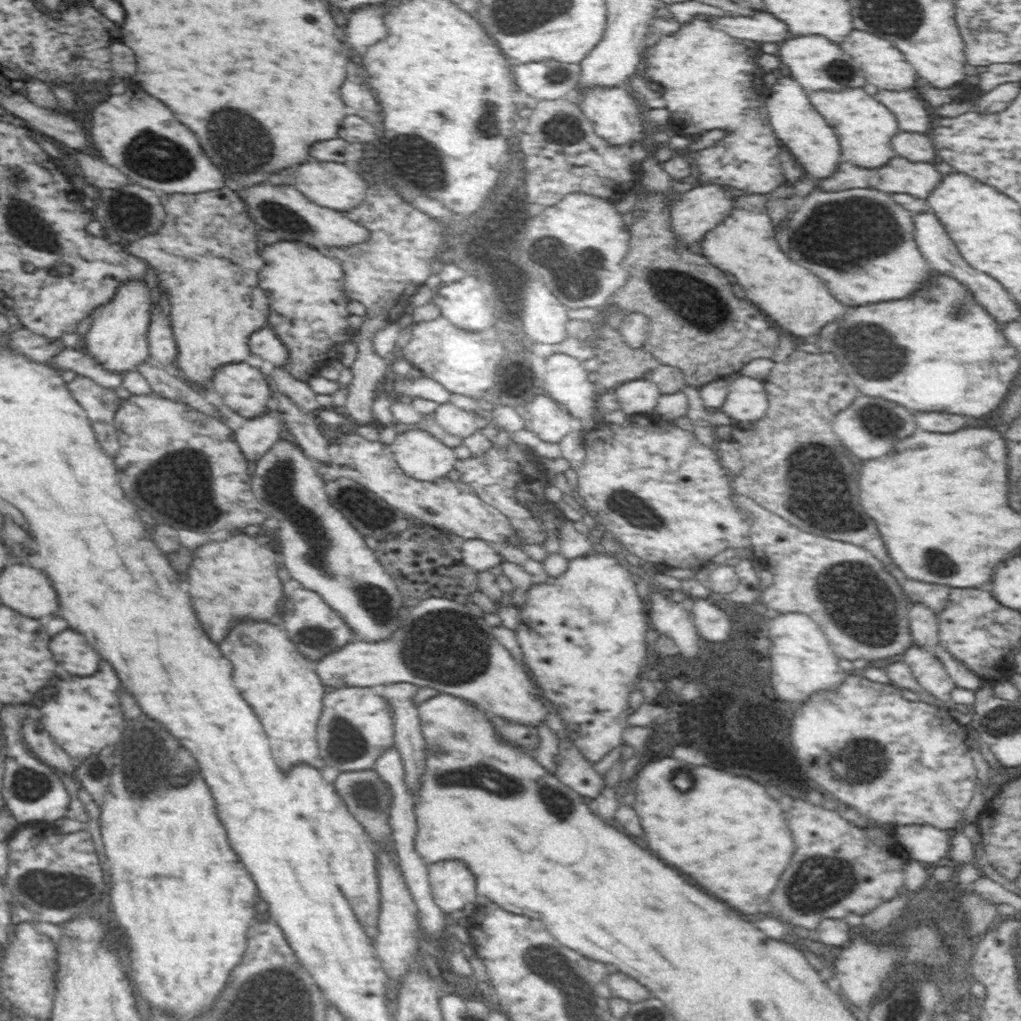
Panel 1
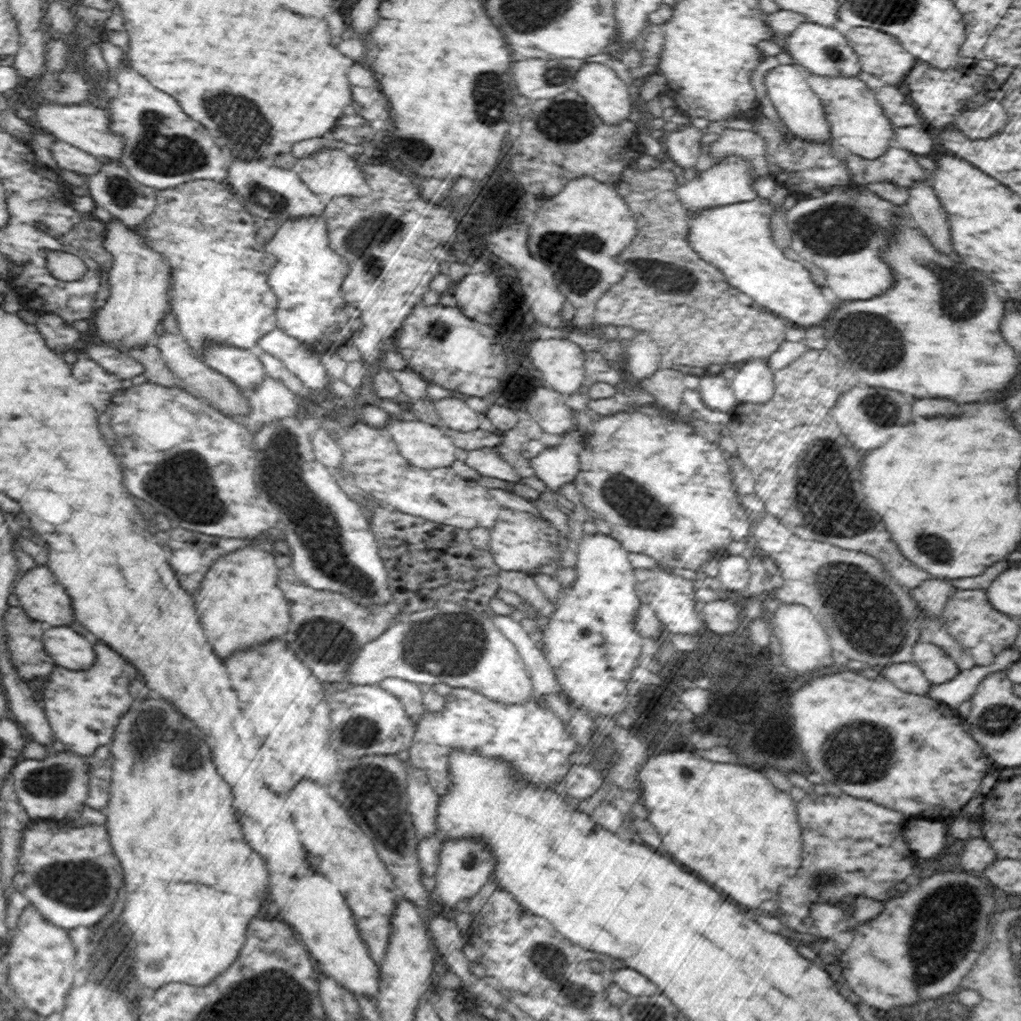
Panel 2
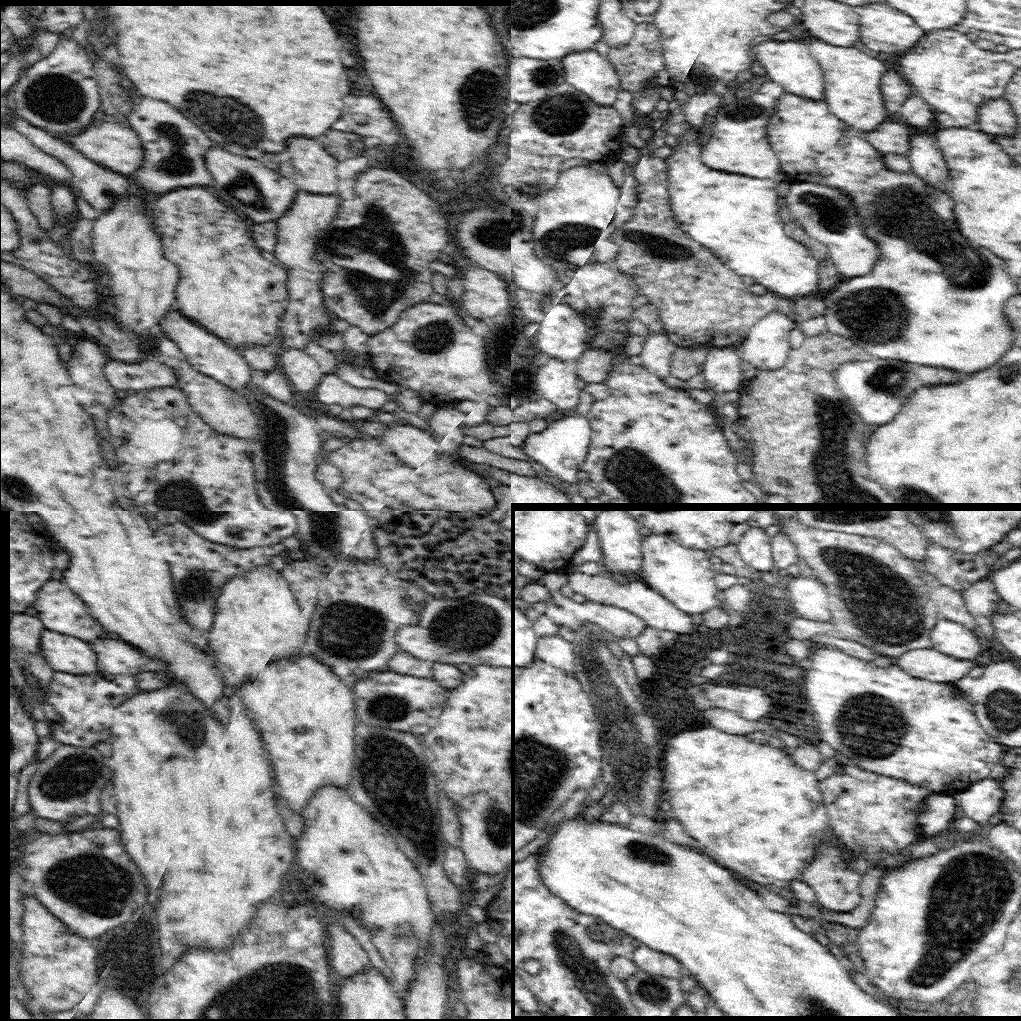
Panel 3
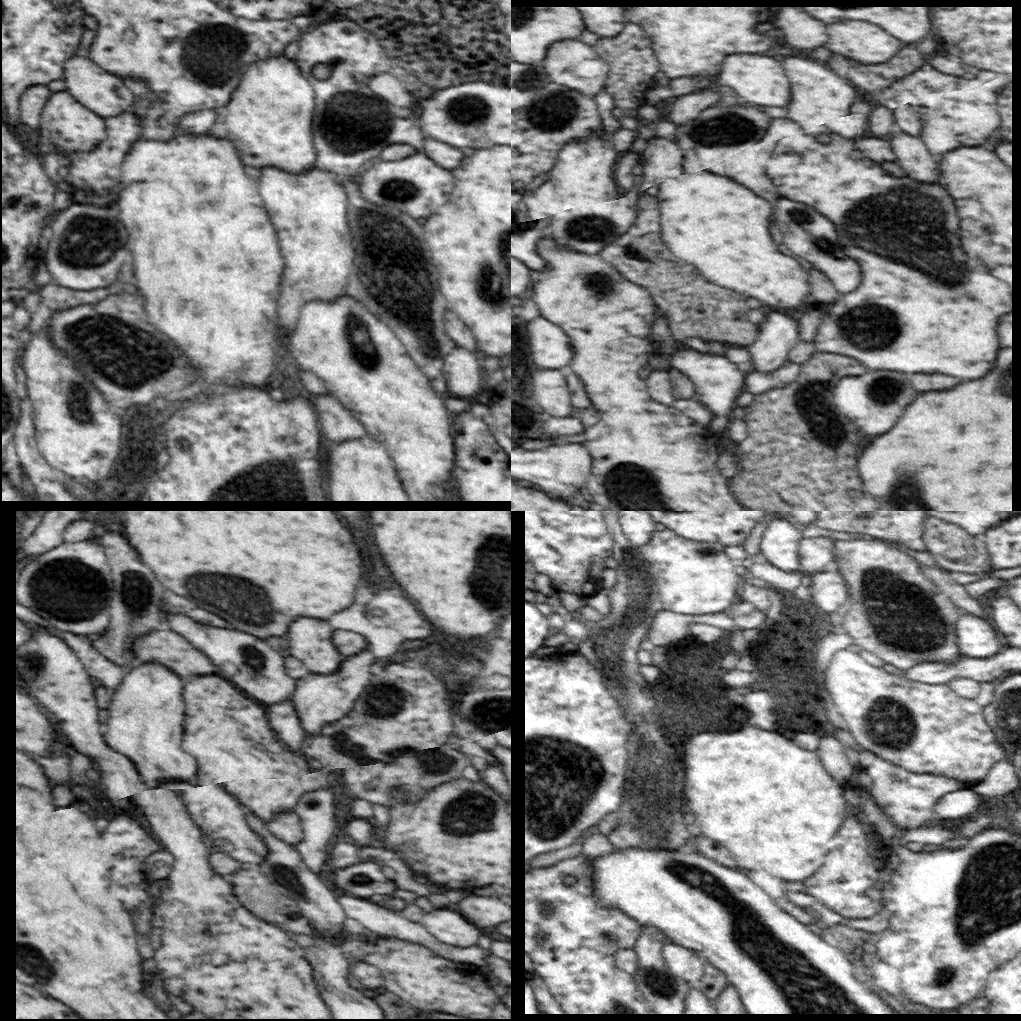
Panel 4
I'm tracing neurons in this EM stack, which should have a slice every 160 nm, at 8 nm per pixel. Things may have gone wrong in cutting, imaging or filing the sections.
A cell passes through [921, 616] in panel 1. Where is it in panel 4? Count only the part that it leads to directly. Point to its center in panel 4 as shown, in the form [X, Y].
[953, 548]

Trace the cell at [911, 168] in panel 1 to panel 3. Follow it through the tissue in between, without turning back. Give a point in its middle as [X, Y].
[891, 138]

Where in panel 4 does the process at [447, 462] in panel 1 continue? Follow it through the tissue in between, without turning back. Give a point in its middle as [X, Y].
[447, 925]

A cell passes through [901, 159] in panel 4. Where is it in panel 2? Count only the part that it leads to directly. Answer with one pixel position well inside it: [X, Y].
[925, 208]

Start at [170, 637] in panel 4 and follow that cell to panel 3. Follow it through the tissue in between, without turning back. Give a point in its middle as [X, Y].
[118, 148]

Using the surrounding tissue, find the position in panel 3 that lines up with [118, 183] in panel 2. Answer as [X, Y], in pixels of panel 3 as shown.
[111, 198]

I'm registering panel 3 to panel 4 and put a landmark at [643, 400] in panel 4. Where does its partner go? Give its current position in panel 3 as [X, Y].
[648, 379]

